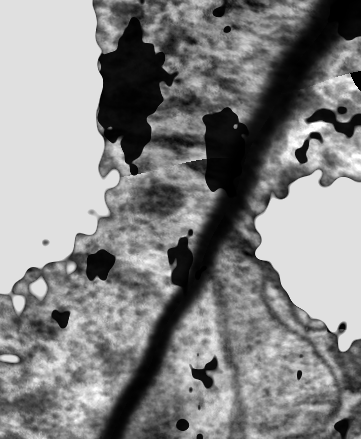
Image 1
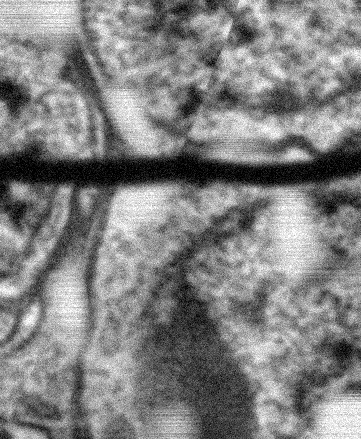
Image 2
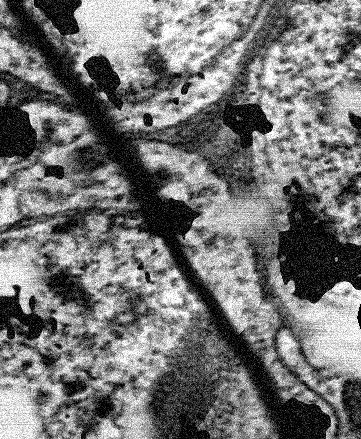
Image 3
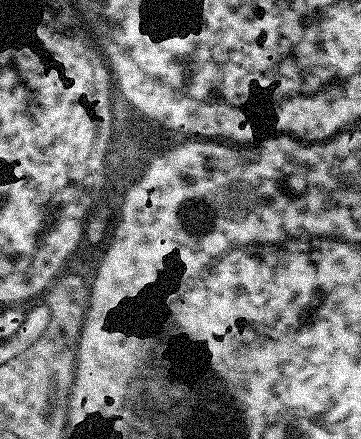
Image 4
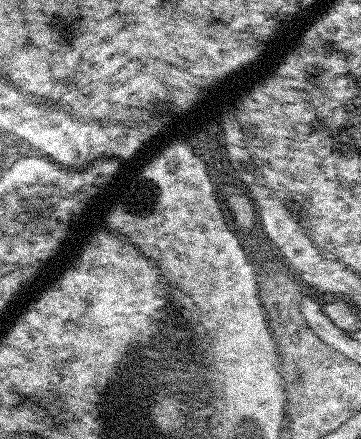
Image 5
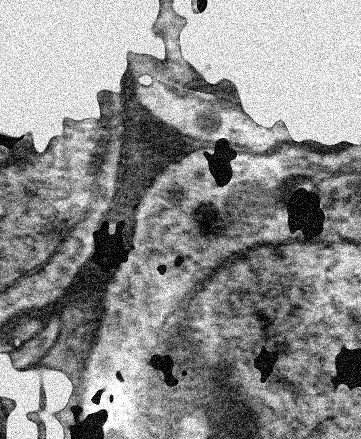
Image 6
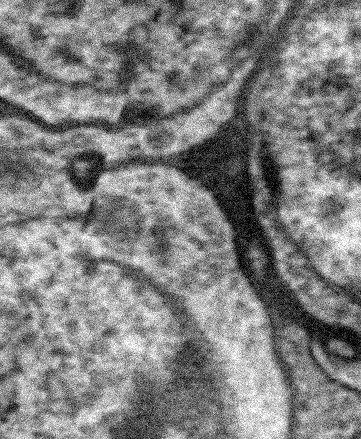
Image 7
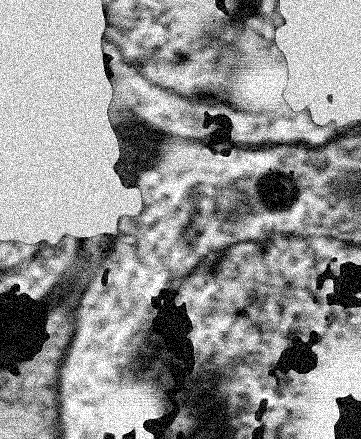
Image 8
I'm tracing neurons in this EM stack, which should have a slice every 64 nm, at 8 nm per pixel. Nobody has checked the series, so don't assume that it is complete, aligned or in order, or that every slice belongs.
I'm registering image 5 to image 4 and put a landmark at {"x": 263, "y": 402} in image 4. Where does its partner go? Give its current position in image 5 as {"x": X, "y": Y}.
{"x": 77, "y": 385}

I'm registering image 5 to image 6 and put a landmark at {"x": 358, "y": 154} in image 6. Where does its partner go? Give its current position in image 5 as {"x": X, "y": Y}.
{"x": 48, "y": 177}

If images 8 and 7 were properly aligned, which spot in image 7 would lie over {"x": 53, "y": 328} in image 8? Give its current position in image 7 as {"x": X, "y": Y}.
{"x": 299, "y": 347}

